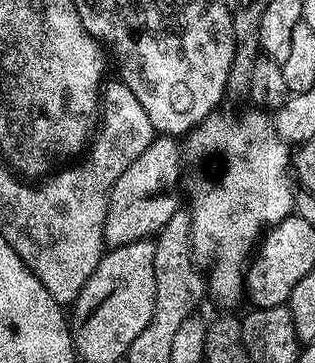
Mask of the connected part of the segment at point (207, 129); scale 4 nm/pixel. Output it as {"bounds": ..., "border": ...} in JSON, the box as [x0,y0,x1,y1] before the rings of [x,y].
{"bounds":[185,108,295,312],"border":[[[251,108],[247,115],[240,122],[230,122],[227,118],[222,118],[219,112],[214,112],[208,115],[203,122],[199,123],[193,130],[186,135],[185,154],[191,158],[212,158],[215,163],[211,166],[211,171],[200,180],[195,186],[195,191],[191,194],[191,206],[189,205],[189,213],[191,216],[191,249],[194,257],[198,259],[204,267],[211,266],[211,275],[208,273],[205,278],[205,286],[215,297],[215,302],[219,306],[224,306],[223,310],[227,312],[234,311],[234,306],[239,301],[244,301],[245,298],[245,271],[249,259],[252,257],[253,251],[256,249],[257,243],[262,239],[264,233],[277,225],[281,220],[292,217],[295,206],[295,186],[291,183],[291,174],[287,169],[291,166],[291,154],[288,143],[284,142],[278,132],[275,130],[275,120],[270,113],[264,112],[262,109]]]}

